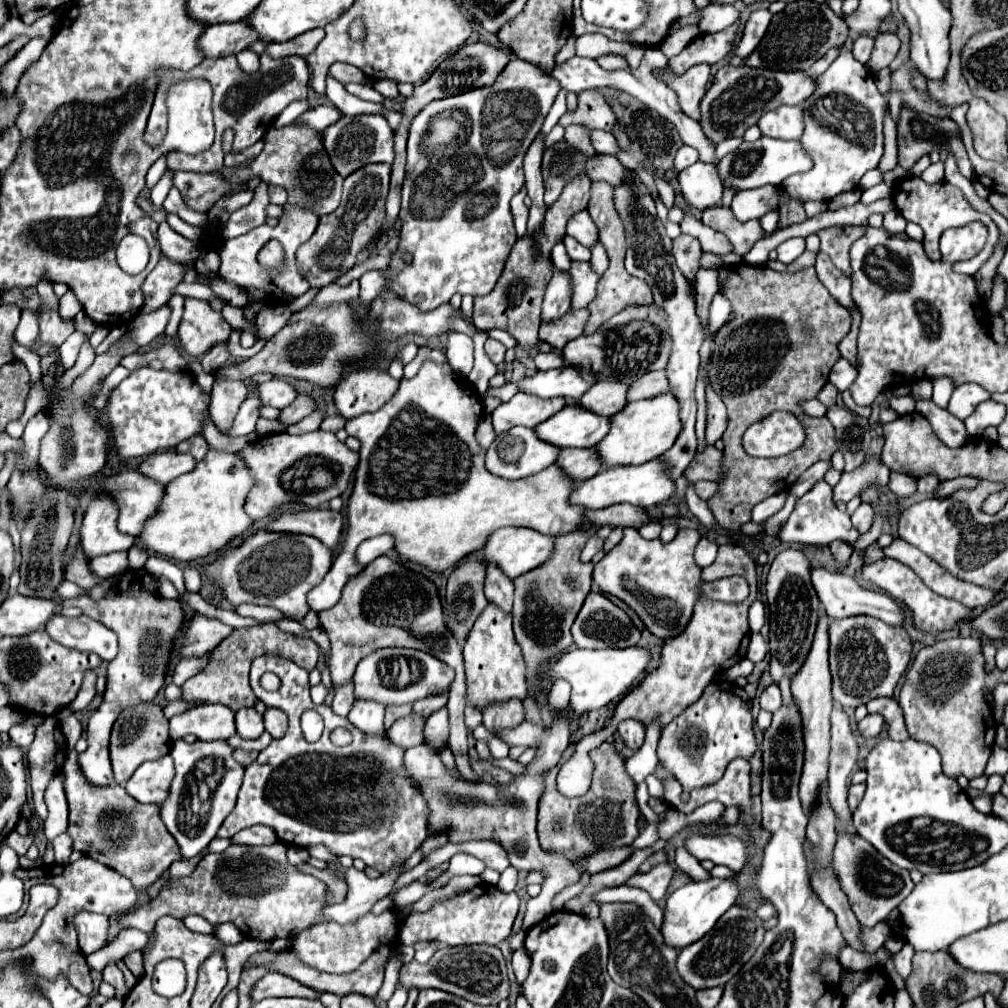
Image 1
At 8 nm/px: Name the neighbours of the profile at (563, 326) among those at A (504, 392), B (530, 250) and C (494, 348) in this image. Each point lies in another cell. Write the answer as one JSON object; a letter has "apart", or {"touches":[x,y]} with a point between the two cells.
{"A":"apart","B":{"touches":[538,331]},"C":"apart"}

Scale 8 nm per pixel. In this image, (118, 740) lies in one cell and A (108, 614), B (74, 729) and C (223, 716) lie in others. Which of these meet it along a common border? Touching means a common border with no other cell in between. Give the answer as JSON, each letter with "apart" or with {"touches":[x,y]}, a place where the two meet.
{"A":{"touches":[110,733]},"B":"apart","C":{"touches":[168,731]}}

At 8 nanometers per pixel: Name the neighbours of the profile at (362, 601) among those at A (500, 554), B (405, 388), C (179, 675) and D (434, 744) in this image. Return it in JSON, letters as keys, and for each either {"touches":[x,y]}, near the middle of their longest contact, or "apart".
{"A":"apart","B":{"touches":[342,590]},"C":"apart","D":{"touches":[449,725]}}

